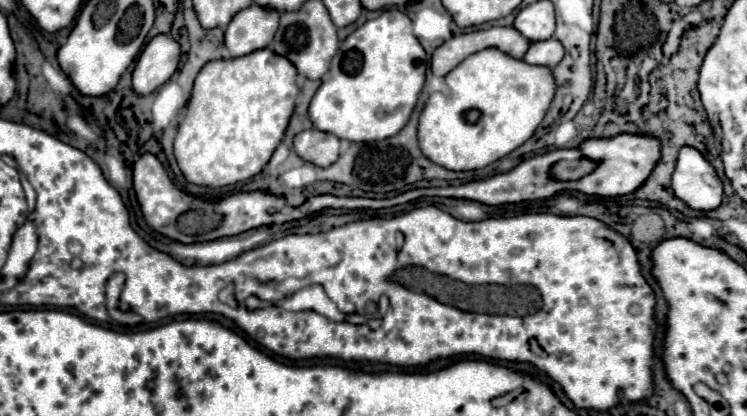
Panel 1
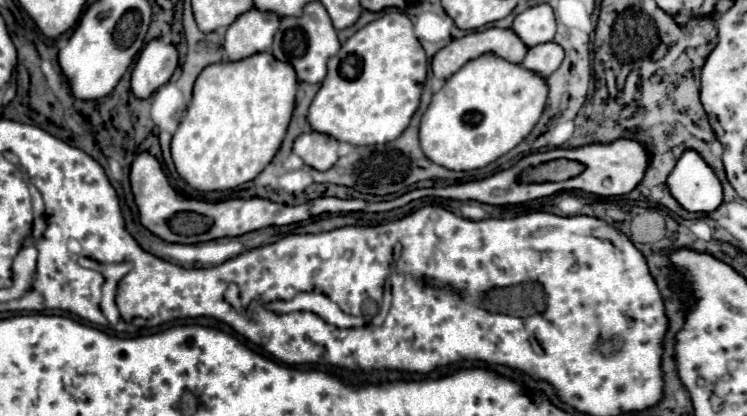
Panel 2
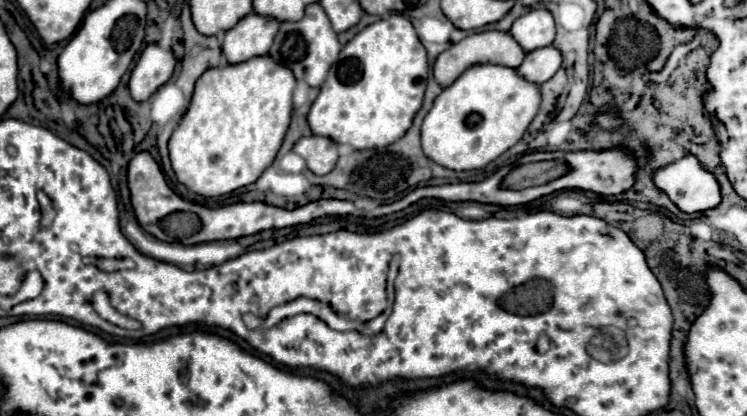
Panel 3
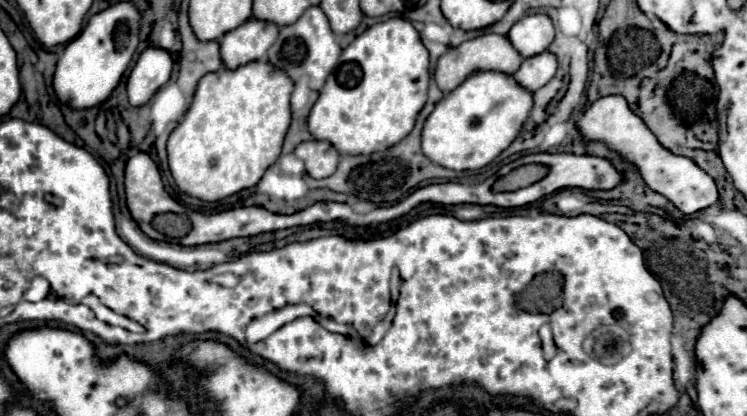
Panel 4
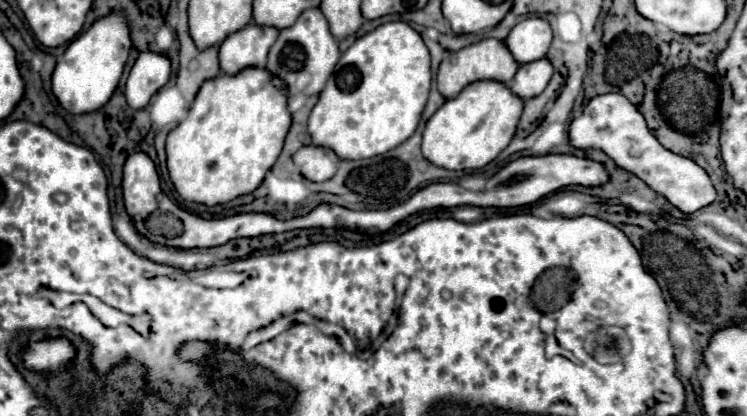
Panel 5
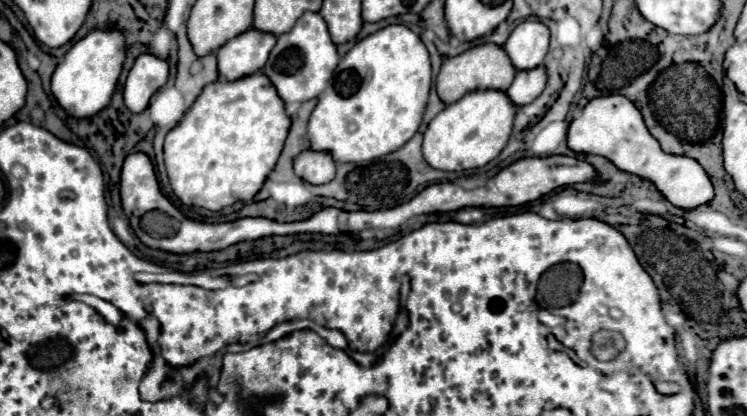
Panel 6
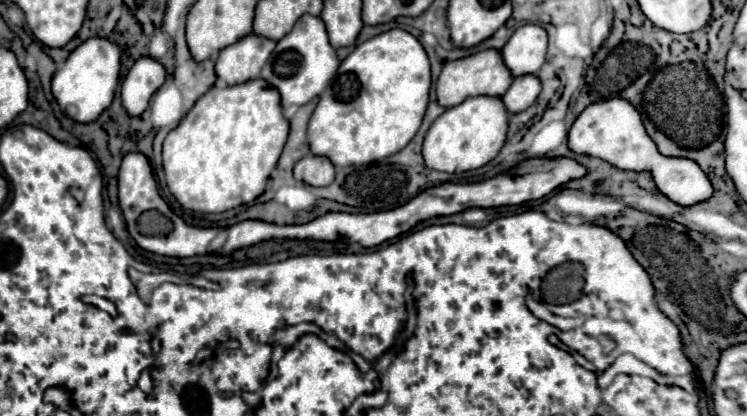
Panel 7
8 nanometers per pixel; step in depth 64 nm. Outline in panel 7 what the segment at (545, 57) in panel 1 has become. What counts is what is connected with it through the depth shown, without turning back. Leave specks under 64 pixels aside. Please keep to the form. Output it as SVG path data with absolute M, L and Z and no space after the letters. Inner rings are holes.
M526 74L526 76L516 76L508 92L502 96L506 108L510 114L522 112L528 106L534 104L536 96L542 90L542 80L536 74Z

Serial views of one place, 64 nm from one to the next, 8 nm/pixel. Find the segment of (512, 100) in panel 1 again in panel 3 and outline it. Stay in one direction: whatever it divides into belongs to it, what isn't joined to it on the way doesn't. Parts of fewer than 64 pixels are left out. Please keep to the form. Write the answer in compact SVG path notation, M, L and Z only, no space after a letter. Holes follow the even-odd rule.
M474 64L436 96L422 122L422 150L430 160L450 170L484 168L524 136L540 102L540 86L522 78L518 70L500 64Z

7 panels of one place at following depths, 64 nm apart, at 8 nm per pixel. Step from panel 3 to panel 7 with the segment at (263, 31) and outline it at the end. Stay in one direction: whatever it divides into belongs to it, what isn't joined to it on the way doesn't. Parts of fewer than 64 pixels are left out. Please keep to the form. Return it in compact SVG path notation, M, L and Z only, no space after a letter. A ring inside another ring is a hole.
M254 32L240 38L238 42L220 50L216 58L218 78L222 78L228 86L258 78L260 68L266 64L274 46L274 40L258 36Z

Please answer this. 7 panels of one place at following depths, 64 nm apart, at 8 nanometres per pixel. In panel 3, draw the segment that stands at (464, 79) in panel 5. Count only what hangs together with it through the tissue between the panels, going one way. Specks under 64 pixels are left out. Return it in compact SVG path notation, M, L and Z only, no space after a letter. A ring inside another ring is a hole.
M486 30L480 34L470 34L464 40L450 44L450 48L446 48L442 54L438 54L436 62L434 62L434 78L440 86L448 86L452 84L468 66L476 64L476 62L492 62L492 64L502 64L502 66L510 66L510 68L518 68L524 60L526 52L524 48L514 40L514 36L510 32L500 32L500 30Z

